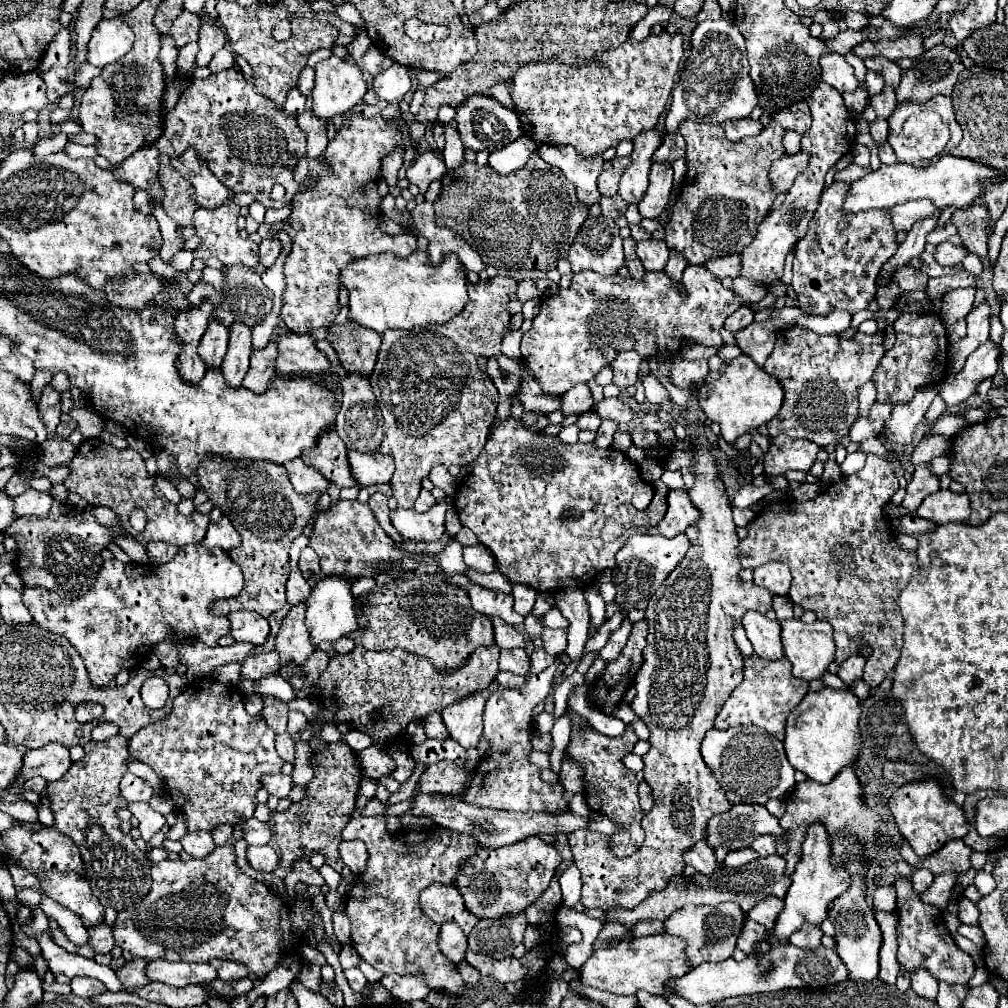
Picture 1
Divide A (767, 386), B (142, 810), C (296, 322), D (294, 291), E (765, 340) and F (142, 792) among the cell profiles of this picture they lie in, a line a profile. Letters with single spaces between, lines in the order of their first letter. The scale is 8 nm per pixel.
A
B
C D
E
F

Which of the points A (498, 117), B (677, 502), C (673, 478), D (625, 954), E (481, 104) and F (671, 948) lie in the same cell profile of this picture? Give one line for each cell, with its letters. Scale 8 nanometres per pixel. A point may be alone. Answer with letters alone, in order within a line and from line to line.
A E
B
C
D F

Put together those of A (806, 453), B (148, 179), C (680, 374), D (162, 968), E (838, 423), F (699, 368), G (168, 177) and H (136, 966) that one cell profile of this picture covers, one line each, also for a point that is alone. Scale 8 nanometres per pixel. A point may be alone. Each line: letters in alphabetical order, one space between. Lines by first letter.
A
B
C F
D
E
G
H

